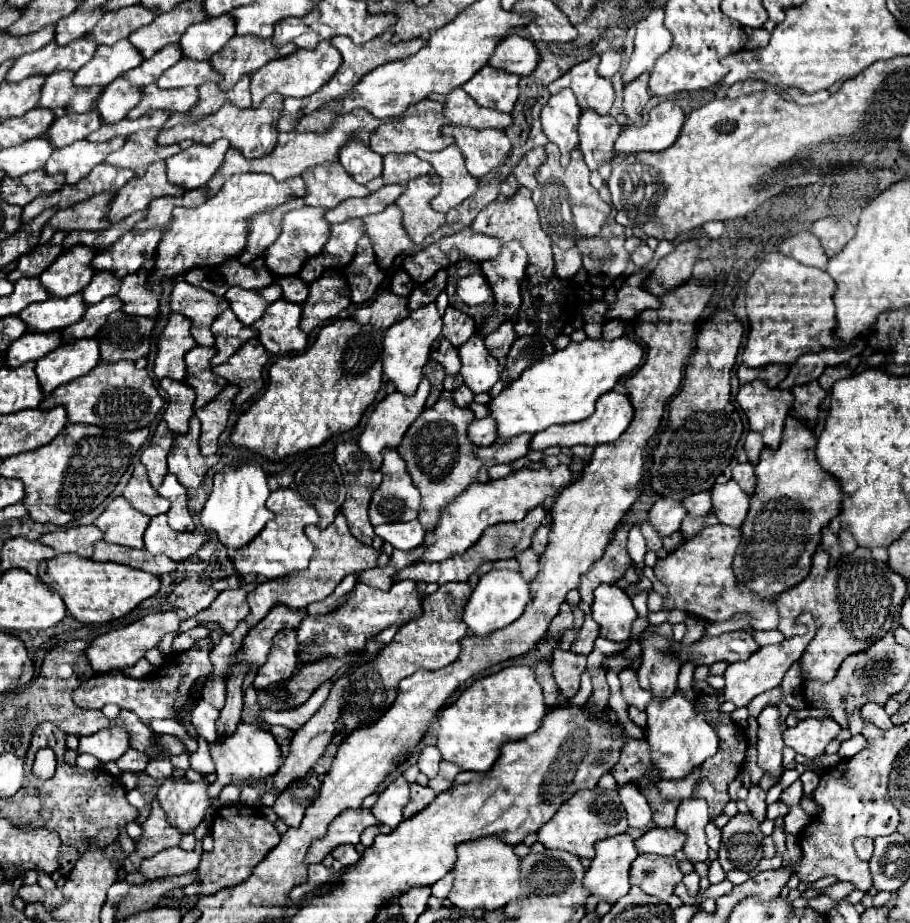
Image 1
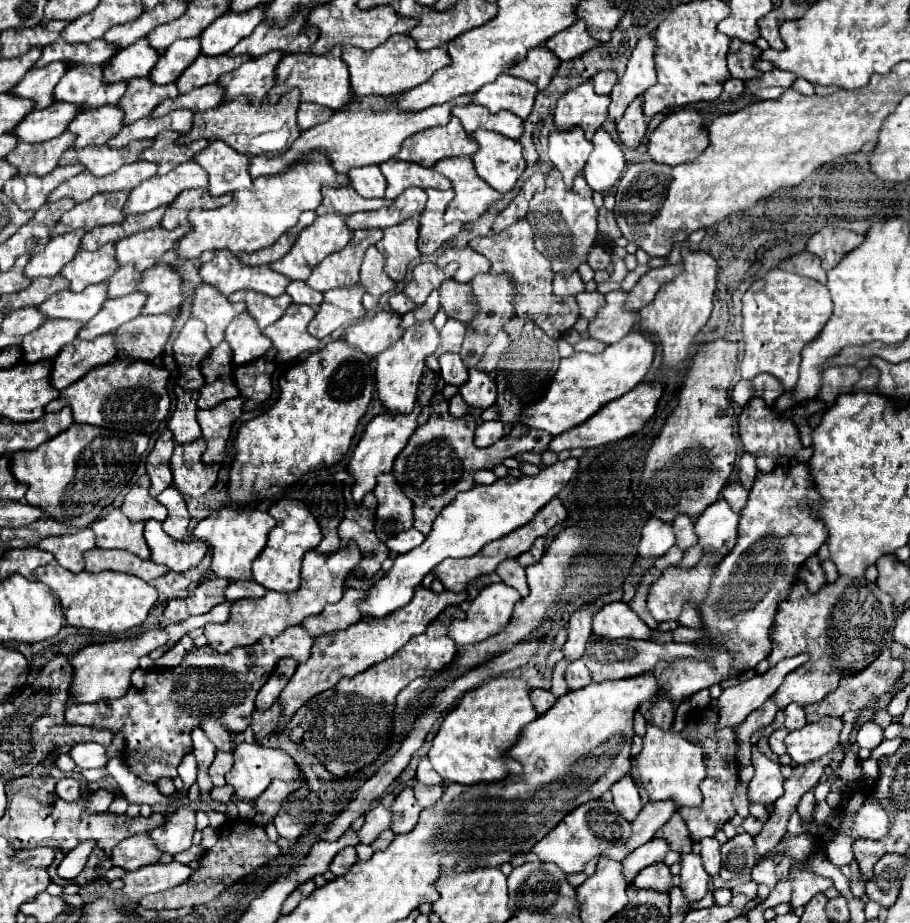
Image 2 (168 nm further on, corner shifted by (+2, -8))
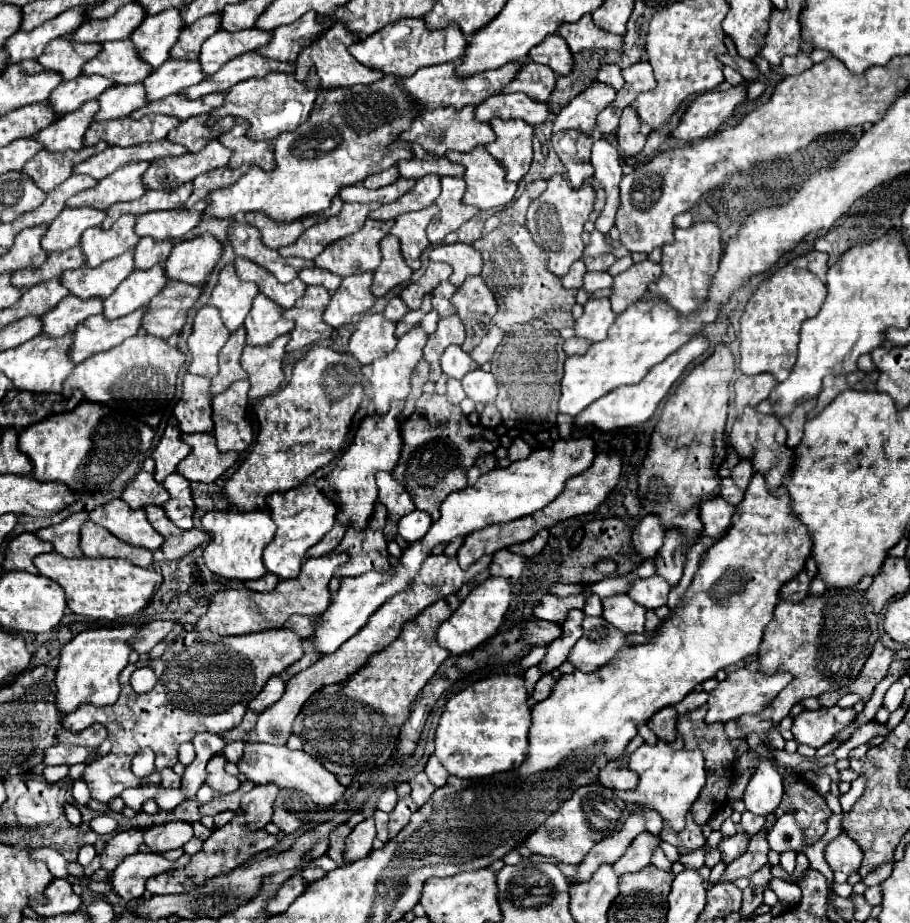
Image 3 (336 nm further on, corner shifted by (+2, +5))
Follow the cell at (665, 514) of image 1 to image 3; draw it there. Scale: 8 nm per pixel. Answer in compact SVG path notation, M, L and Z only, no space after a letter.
M654 514L642 518L642 522L632 532L632 548L642 560L654 558L658 554L662 542L664 542L662 524L658 522L658 518Z

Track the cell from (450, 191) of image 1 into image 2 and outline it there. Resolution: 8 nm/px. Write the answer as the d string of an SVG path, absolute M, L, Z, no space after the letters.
M470 157L442 159L434 165L434 169L452 181L452 189L456 193L444 213L446 223L474 221L490 207L492 201L502 197L488 183L482 183L478 175L474 175Z

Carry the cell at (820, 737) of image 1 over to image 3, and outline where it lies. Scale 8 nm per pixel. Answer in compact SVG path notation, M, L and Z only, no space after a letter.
M820 708L820 710L804 710L794 718L792 734L798 744L806 744L812 748L820 748L834 740L834 736L844 730L848 724L856 720L854 708Z

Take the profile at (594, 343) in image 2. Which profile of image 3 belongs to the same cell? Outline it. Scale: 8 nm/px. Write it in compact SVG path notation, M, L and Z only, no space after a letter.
M570 338L564 342L564 352L566 356L574 356L574 354L586 354L590 342L582 340L582 338Z

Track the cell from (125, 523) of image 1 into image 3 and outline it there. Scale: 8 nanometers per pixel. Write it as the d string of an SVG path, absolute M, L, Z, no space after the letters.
M120 498L92 510L90 520L100 526L106 526L106 530L110 530L118 540L132 546L148 548L154 552L164 544L164 538L148 524L144 510L132 510Z

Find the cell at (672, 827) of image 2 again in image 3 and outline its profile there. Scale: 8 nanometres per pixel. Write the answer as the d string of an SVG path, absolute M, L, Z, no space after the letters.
M692 814L686 816L686 828L682 832L678 832L678 834L674 834L670 830L670 826L664 824L660 840L670 842L674 846L684 846L690 852L694 852L694 850L698 850L698 848L702 848L706 844L706 838L702 836L702 828L692 820Z

